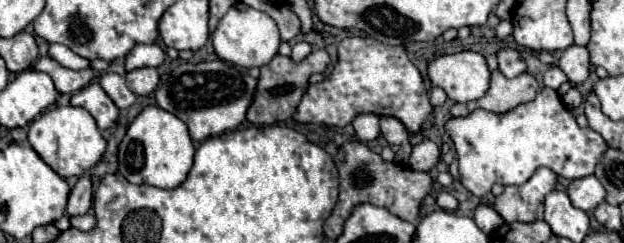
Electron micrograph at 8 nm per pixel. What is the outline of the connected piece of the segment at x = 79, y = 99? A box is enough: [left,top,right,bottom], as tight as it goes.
[71,82,119,130]

